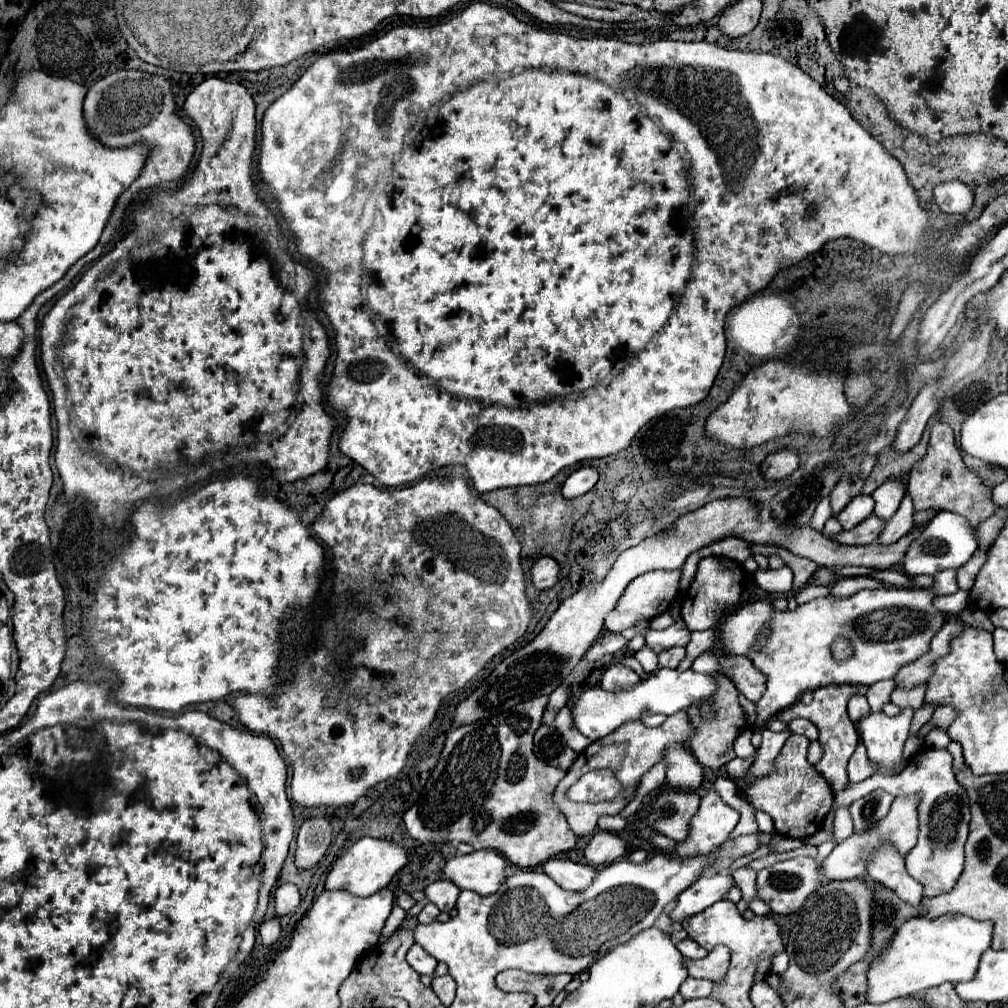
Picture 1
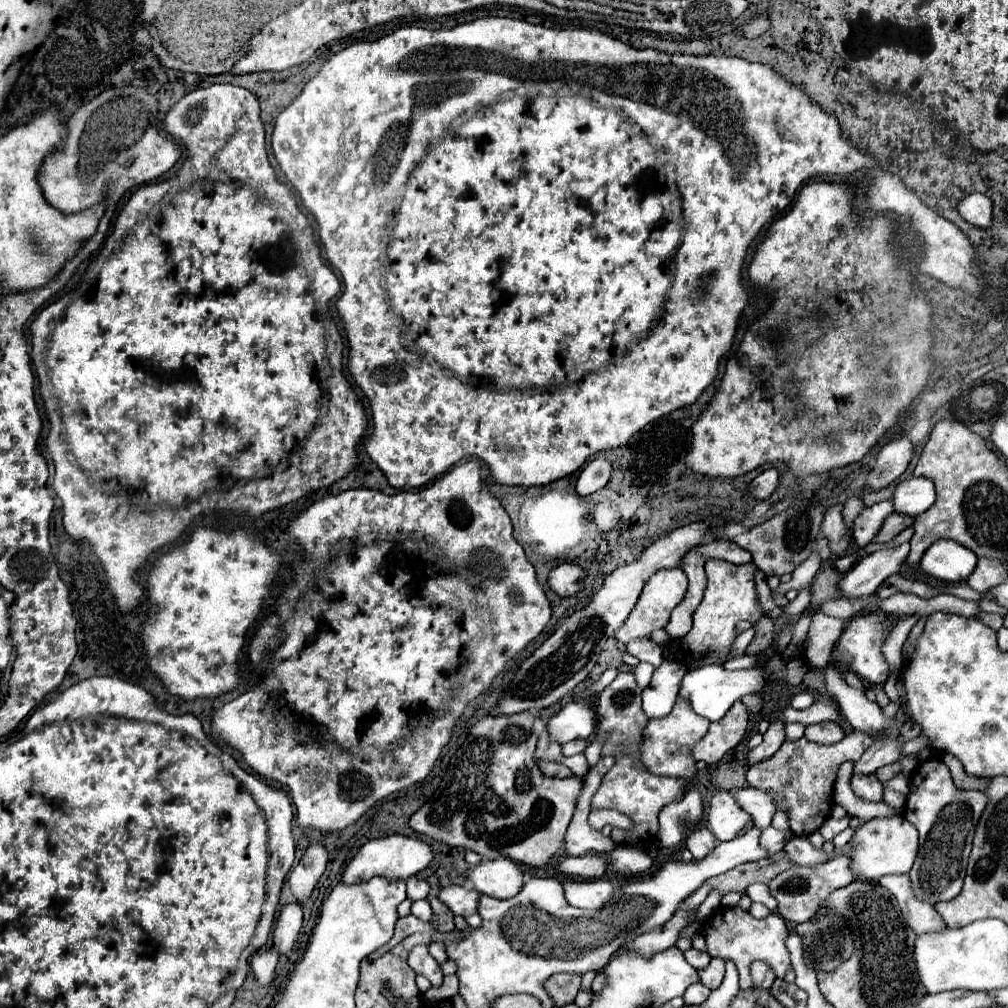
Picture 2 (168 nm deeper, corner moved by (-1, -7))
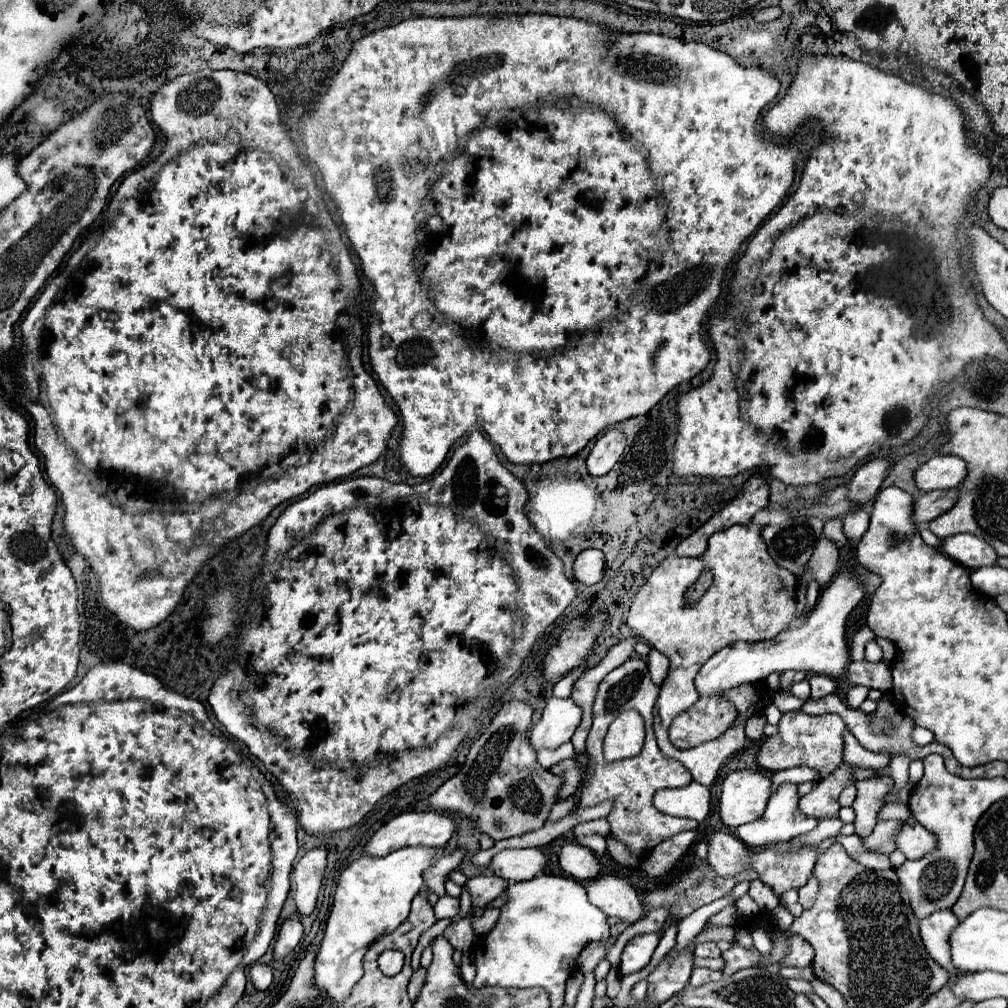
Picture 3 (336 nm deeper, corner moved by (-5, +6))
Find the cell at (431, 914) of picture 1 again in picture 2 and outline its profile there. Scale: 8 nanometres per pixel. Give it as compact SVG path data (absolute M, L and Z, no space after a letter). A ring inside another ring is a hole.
M438 899L430 901L432 905L432 919L428 921L436 931L454 931L454 915L452 911L442 905Z

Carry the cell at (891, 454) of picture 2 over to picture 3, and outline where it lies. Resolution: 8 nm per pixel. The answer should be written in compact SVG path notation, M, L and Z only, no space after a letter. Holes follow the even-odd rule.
M886 458L868 460L852 476L850 486L848 486L848 500L856 506L862 506L868 500L872 500L876 496L880 484L886 478L886 472L888 472L888 460Z

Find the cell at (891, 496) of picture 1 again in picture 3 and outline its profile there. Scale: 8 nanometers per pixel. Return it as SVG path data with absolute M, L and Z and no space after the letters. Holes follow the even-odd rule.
M934 456L916 470L916 484L920 490L948 490L964 482L968 474L966 464L958 456Z

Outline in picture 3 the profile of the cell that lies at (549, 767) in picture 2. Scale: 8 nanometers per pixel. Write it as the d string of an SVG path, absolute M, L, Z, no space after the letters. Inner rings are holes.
M568 758L568 760L564 760L564 762L556 764L556 766L552 766L552 772L558 774L558 776L564 780L562 786L560 786L560 792L556 794L556 798L558 798L558 800L570 798L570 796L578 790L580 780L582 780L582 768L578 766L578 762L572 760L572 758Z

